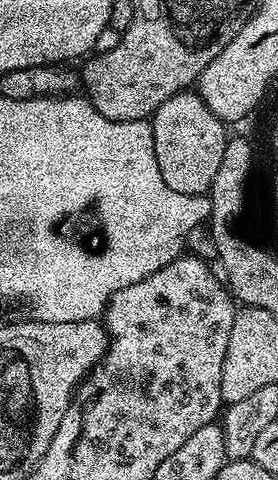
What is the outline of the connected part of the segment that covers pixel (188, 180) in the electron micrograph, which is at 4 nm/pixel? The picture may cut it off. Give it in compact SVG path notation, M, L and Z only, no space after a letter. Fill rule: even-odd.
M187 89L179 95L168 97L164 105L154 111L150 119L152 141L156 153L156 165L160 165L160 177L176 193L204 195L209 192L212 181L216 181L216 169L224 157L228 138L227 124L208 109L208 105L193 90Z

